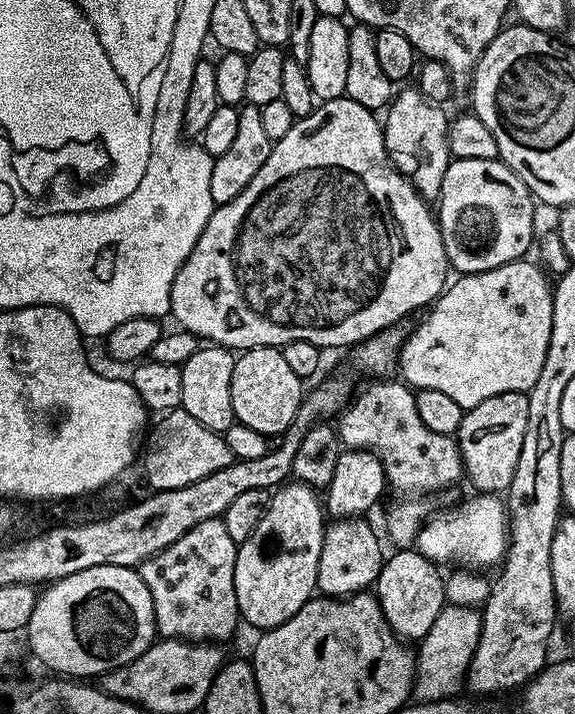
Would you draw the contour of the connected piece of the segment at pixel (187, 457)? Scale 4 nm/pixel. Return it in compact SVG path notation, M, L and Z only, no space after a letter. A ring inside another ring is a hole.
M184 408L167 412L159 420L161 421L148 438L145 452L144 449L142 452L144 474L149 489L159 492L181 489L199 478L206 478L217 470L225 469L235 460L223 435L204 426L198 419L187 414Z

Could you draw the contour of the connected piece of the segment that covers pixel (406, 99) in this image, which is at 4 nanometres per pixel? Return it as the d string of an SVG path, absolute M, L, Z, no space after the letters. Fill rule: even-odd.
M412 88L406 89L405 92L397 91L393 95L392 103L383 113L384 145L394 167L416 187L425 200L432 202L440 195L442 178L446 178L446 170L450 163L450 116L444 113L445 109L441 105L431 104L423 92Z

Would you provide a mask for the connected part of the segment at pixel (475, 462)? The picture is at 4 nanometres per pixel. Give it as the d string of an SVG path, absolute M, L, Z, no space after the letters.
M523 392L498 394L478 402L478 406L465 411L460 428L454 437L460 445L460 457L464 463L464 476L480 494L507 493L518 466L518 454L522 454L522 438L526 438L528 397Z

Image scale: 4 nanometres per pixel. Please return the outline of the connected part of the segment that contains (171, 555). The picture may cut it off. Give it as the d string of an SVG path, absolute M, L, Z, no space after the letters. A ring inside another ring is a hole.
M223 519L207 520L194 530L182 534L178 542L166 546L158 554L154 554L139 565L138 571L142 582L146 582L146 590L150 590L150 598L154 602L154 618L156 631L164 638L179 638L189 642L225 642L236 632L236 624L241 623L238 610L238 598L234 594L234 562L237 545L230 534L226 534Z

